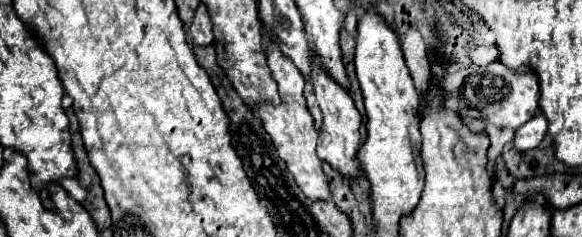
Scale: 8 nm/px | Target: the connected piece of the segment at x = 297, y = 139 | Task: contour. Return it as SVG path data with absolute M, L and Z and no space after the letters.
M277 45L267 47L267 63L273 71L273 79L279 85L279 95L281 95L281 105L259 105L259 117L263 121L265 131L271 135L273 145L277 147L279 157L287 163L287 169L293 173L297 185L301 191L311 199L311 201L327 201L331 199L331 187L329 179L323 171L323 161L317 157L317 131L313 127L313 117L307 111L305 97L303 97L303 87L305 87L305 77L301 77L301 71L279 53Z

